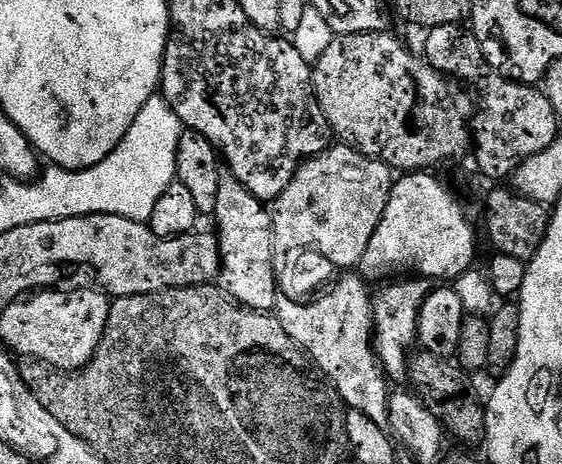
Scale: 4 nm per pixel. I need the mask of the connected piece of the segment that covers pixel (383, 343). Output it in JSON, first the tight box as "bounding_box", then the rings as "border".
{"bounding_box":[373,278,431,381],"border":[[[401,278],[396,282],[386,283],[382,288],[385,289],[379,294],[376,293],[373,302],[373,330],[377,359],[394,381],[401,380],[404,376],[406,379],[411,372],[411,353],[419,340],[417,327],[421,311],[431,291],[431,284],[425,278]]]}

